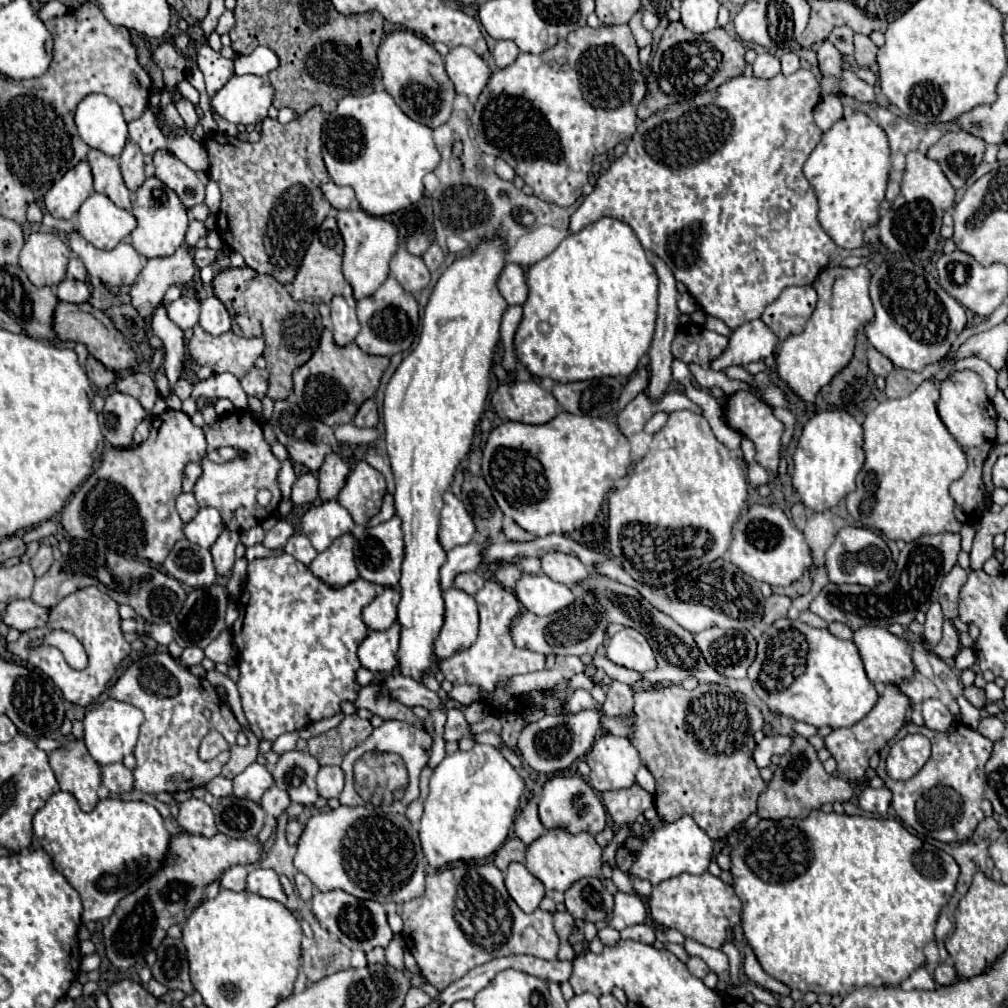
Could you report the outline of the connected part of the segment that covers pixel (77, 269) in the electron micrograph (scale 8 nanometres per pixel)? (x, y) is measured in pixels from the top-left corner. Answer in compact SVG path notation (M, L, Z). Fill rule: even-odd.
M72 256L70 262L68 262L68 270L66 270L66 278L72 278L72 280L86 280L88 272L84 268L84 264L80 262L80 258Z

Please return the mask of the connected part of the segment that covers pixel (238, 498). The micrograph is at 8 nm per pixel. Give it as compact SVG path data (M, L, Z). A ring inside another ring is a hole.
M236 410L228 416L220 416L214 424L206 426L204 430L206 430L206 440L208 440L210 450L220 448L220 446L236 446L248 454L248 460L214 464L208 458L202 458L202 462L200 462L202 476L198 478L198 482L194 486L194 496L196 496L198 504L216 508L222 516L222 522L232 532L244 532L244 530L260 524L260 520L266 520L268 516L272 516L282 498L282 492L278 486L278 474L282 468L282 462L270 452L264 436L262 436L260 424L248 412ZM260 488L268 488L272 492L272 500L268 506L260 506L256 502L256 492Z

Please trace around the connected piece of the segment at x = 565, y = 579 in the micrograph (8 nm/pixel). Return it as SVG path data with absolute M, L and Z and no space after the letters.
M550 552L542 556L542 572L568 588L578 588L578 584L590 574L590 570L576 556L562 552Z

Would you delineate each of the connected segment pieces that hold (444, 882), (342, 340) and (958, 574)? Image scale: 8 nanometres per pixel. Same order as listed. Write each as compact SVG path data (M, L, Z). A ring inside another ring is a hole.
M462 862L426 874L424 896L404 904L402 920L402 936L408 950L416 958L422 976L438 990L448 988L472 968L496 956L532 954L552 960L560 944L552 926L552 914L540 908L532 914L522 912L506 892L504 876L494 864Z
M334 296L332 304L332 324L334 324L334 342L338 346L346 346L354 342L356 334L360 332L360 322L356 318L356 308L348 306L348 302L342 296Z
M956 564L942 580L942 586L938 592L938 602L942 606L944 616L950 620L958 616L958 592L964 586L966 578L968 578L968 572Z

